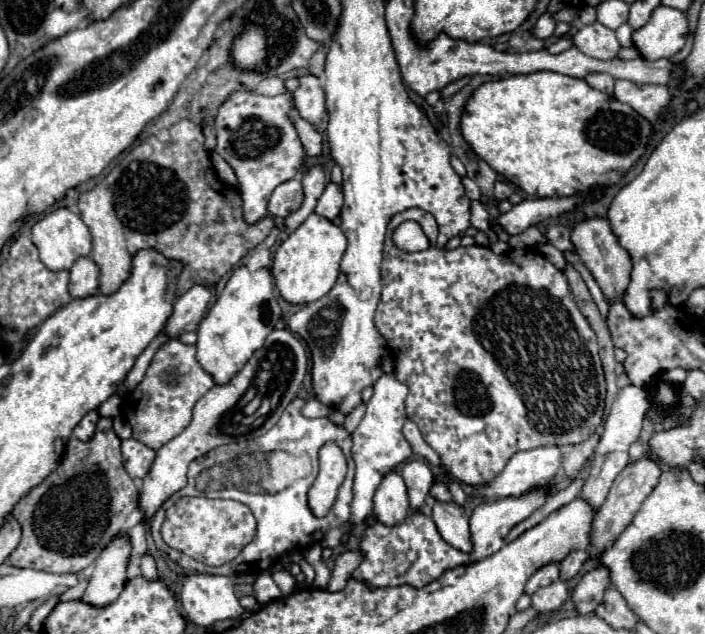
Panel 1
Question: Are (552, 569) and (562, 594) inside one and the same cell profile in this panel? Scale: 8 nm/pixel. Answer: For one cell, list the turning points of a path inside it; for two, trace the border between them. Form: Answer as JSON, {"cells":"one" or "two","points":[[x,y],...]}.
{"cells":"two","points":[[532,597],[532,594],[535,594],[540,588],[549,586],[552,582],[559,579]]}

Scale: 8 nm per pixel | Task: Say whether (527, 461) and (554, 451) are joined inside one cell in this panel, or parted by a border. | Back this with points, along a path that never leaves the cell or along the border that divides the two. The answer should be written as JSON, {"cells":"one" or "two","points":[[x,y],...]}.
{"cells":"one","points":[[529,458]]}

